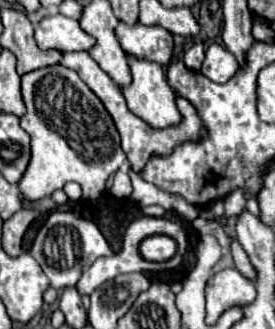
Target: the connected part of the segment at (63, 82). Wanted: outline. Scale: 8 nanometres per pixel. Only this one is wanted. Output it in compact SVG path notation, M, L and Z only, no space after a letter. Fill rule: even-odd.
M62 64L24 74L22 96L28 112L20 118L20 126L32 138L32 158L24 174L22 198L36 202L66 182L78 182L86 200L98 200L106 190L106 180L126 160L118 130L100 98L74 70Z

